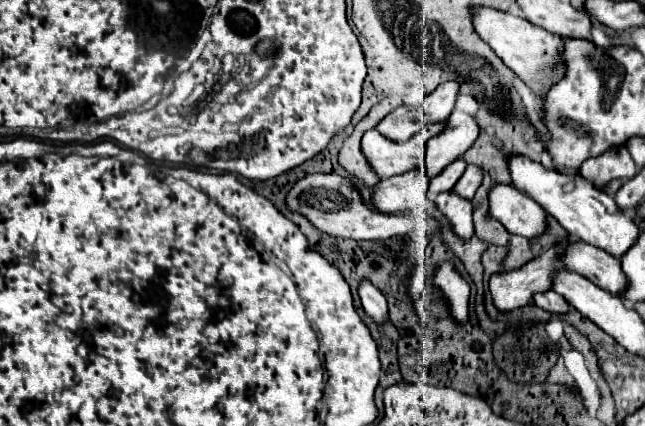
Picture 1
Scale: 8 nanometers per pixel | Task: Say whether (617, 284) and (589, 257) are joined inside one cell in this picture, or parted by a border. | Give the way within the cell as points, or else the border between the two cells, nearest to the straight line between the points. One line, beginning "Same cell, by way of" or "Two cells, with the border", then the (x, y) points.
Same cell, by way of (604, 267)

